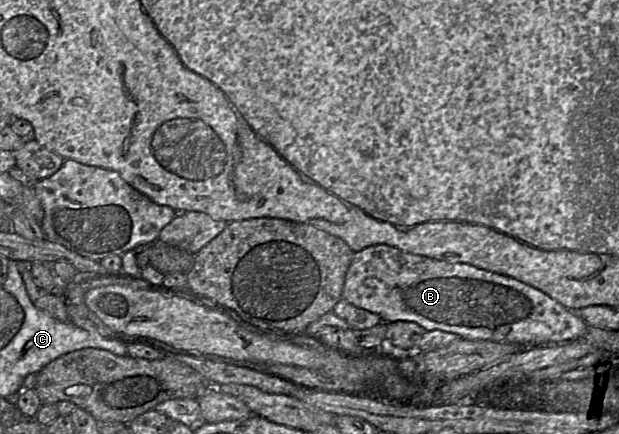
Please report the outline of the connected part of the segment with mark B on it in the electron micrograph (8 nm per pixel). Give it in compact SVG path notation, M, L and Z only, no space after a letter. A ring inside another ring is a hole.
M386 244L354 253L347 270L342 299L375 313L382 322L414 322L426 331L441 330L466 340L508 342L524 347L559 344L582 337L589 325L544 292L511 276L467 263L449 262L404 252Z

